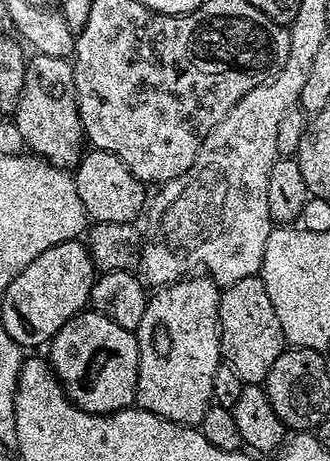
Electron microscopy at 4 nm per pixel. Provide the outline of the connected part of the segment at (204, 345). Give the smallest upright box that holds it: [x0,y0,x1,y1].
[134,276,223,427]

